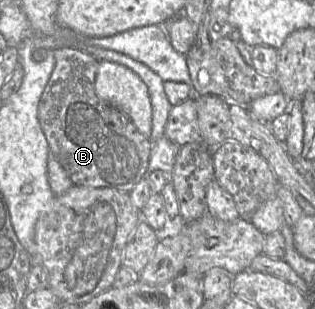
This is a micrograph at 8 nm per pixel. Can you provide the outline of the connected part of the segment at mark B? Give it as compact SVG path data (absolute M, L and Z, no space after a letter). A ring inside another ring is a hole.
M62 47L54 50L54 56L55 67L38 106L38 118L49 150L74 186L106 187L129 194L142 178L147 177L151 140L140 133L120 109L97 96L95 79L99 61L92 54L74 47Z

